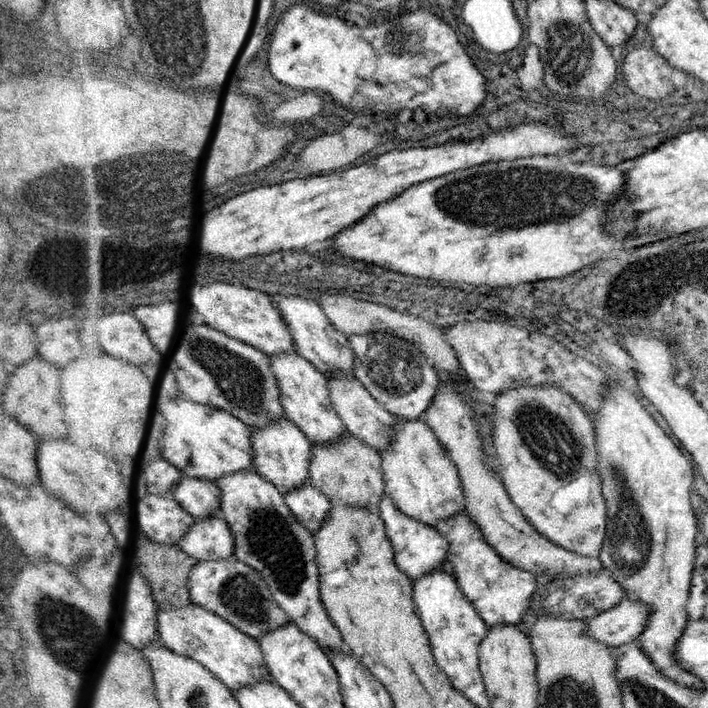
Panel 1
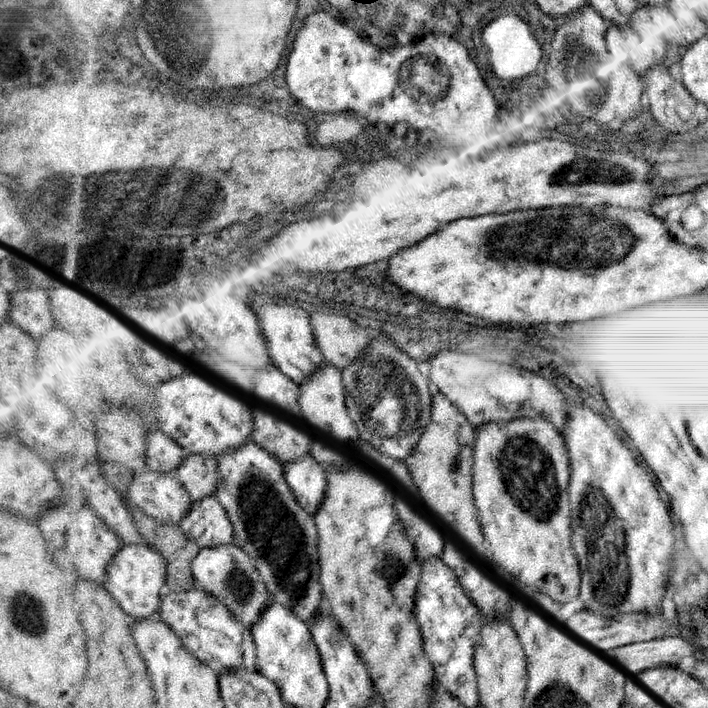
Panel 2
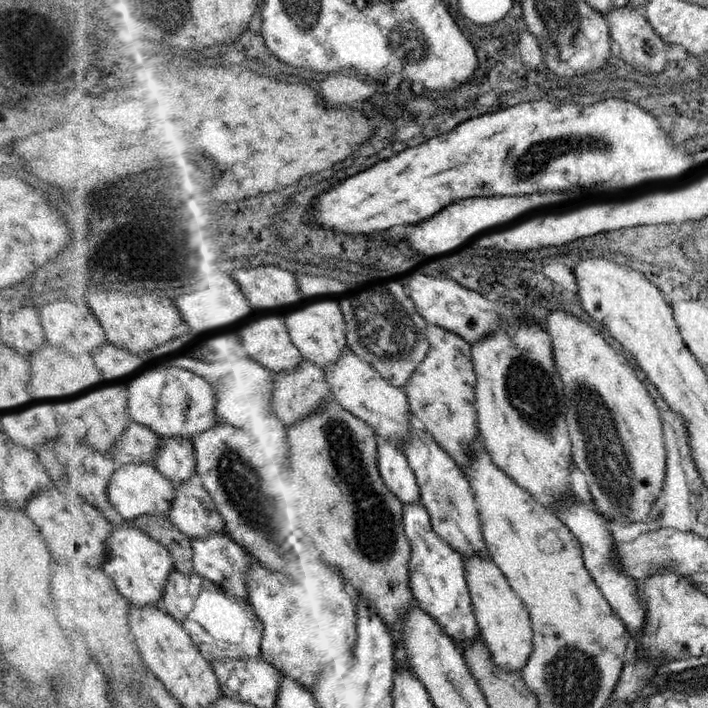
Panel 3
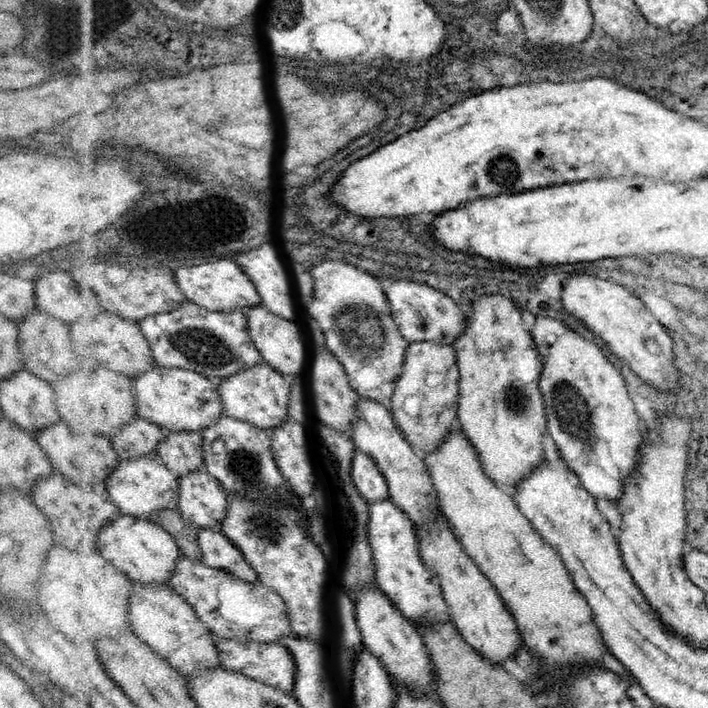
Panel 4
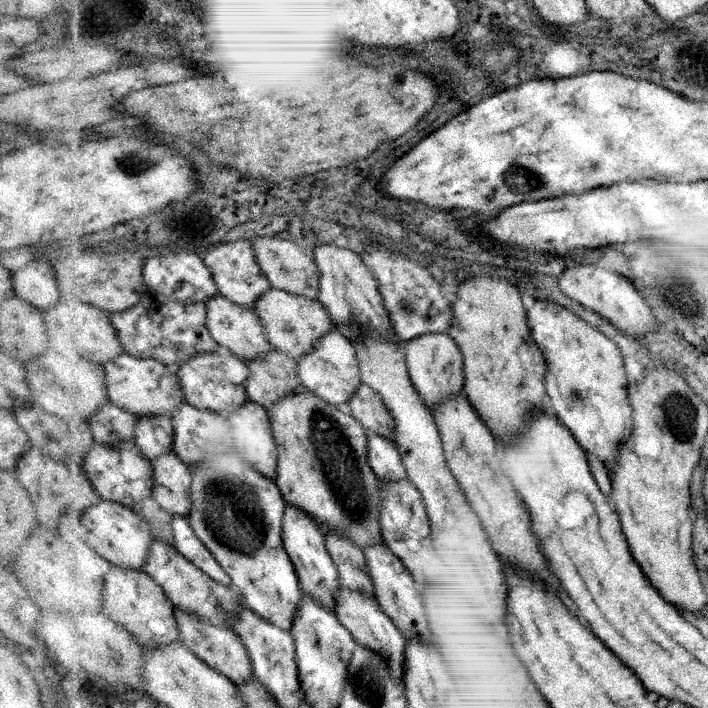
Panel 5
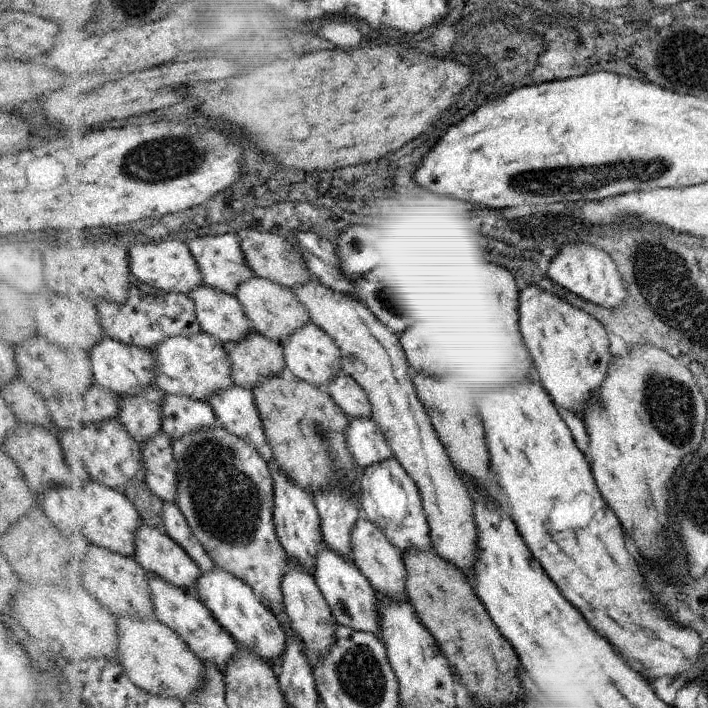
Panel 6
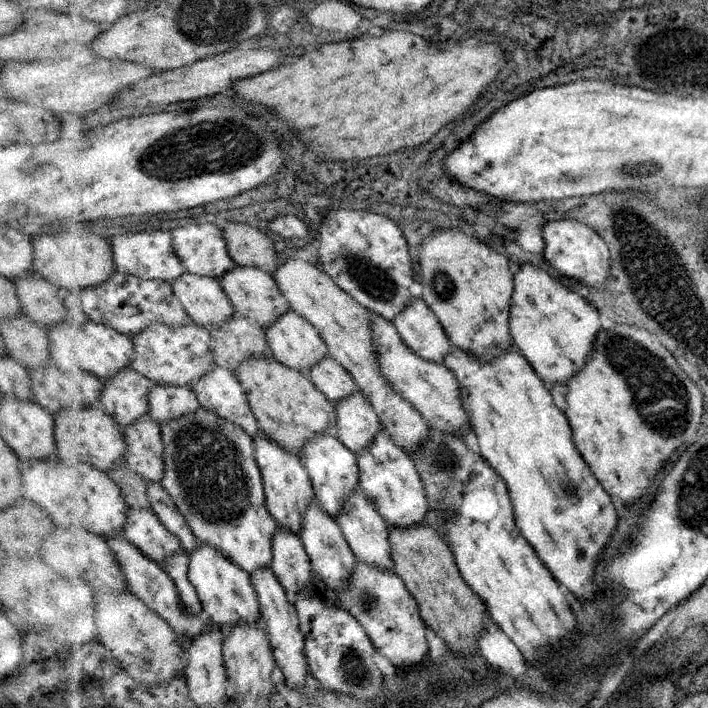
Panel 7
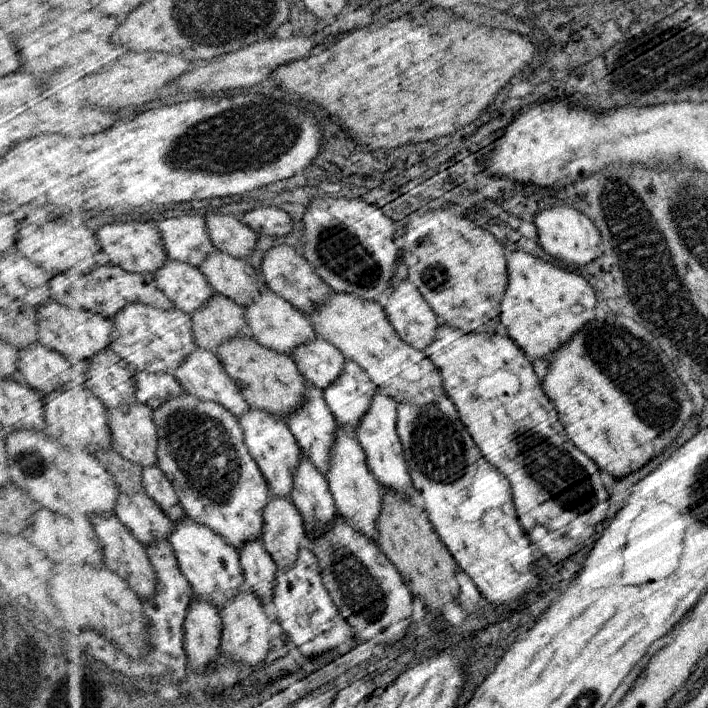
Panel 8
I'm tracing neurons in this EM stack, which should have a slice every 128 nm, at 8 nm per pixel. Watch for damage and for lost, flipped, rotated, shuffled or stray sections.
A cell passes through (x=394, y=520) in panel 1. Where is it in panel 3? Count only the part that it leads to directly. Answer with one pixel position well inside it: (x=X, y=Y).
(x=398, y=475)

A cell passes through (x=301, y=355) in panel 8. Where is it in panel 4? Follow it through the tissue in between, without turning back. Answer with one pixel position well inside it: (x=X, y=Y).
(x=413, y=490)

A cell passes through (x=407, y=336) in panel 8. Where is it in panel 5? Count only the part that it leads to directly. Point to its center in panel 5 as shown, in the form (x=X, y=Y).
(x=436, y=365)

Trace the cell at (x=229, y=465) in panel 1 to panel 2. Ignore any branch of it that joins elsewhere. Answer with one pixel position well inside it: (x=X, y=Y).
(x=208, y=414)

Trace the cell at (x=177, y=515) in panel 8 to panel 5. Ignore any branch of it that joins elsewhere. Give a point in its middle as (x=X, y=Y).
(x=187, y=541)

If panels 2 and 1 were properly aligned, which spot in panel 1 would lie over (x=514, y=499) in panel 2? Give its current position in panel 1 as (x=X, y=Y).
(x=524, y=445)

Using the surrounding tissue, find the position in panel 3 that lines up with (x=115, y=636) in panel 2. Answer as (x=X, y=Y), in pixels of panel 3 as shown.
(x=129, y=645)

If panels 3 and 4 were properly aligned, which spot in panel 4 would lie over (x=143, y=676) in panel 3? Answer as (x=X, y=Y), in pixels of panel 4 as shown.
(x=156, y=674)

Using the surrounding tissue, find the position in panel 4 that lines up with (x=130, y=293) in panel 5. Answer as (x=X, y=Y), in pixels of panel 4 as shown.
(x=145, y=292)

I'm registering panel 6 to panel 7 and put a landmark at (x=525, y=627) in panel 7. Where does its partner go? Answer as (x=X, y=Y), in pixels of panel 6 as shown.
(x=525, y=627)

